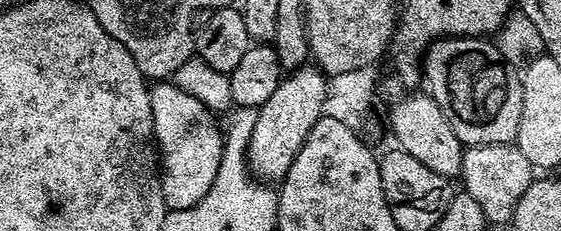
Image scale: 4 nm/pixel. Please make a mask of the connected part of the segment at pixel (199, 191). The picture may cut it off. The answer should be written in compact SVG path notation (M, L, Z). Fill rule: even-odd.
M162 80L150 86L150 103L154 117L154 137L160 155L160 173L162 176L162 195L167 211L183 210L197 206L198 201L212 188L218 175L222 159L223 131L214 123L215 115L207 106L200 104L196 96L184 92L173 81Z

